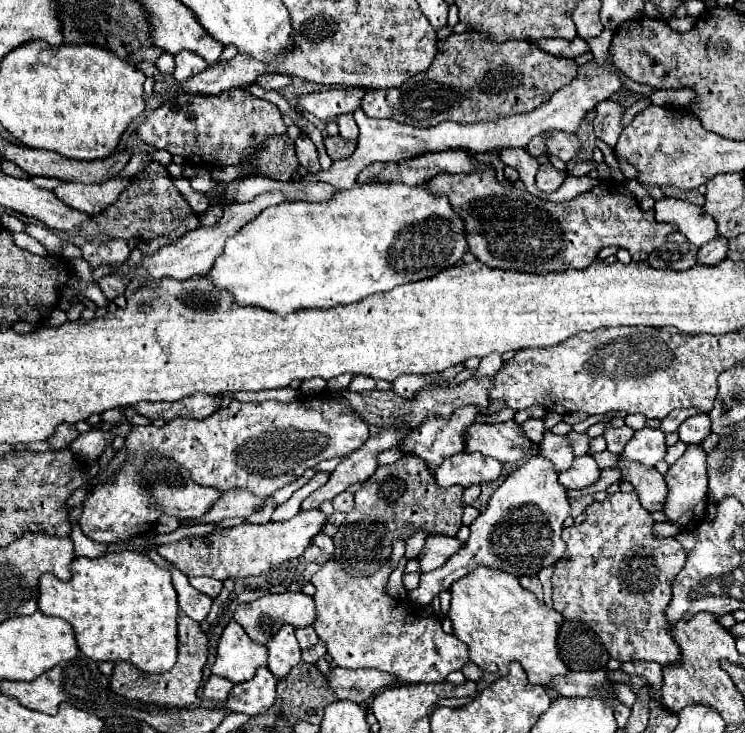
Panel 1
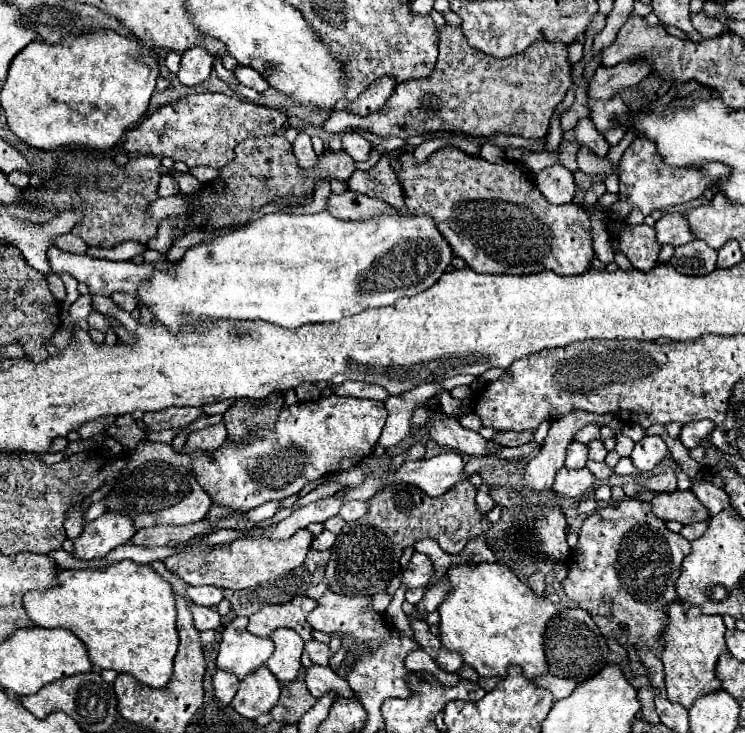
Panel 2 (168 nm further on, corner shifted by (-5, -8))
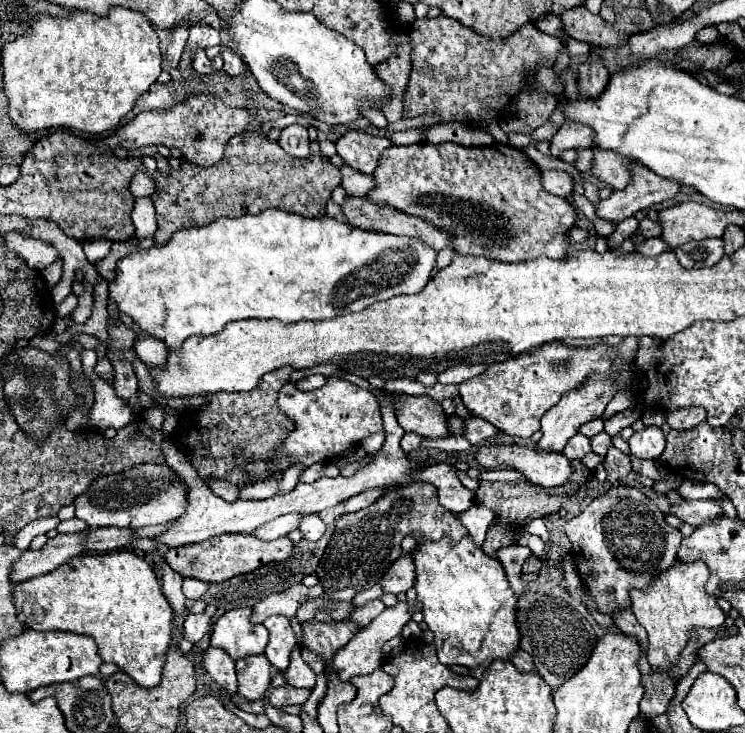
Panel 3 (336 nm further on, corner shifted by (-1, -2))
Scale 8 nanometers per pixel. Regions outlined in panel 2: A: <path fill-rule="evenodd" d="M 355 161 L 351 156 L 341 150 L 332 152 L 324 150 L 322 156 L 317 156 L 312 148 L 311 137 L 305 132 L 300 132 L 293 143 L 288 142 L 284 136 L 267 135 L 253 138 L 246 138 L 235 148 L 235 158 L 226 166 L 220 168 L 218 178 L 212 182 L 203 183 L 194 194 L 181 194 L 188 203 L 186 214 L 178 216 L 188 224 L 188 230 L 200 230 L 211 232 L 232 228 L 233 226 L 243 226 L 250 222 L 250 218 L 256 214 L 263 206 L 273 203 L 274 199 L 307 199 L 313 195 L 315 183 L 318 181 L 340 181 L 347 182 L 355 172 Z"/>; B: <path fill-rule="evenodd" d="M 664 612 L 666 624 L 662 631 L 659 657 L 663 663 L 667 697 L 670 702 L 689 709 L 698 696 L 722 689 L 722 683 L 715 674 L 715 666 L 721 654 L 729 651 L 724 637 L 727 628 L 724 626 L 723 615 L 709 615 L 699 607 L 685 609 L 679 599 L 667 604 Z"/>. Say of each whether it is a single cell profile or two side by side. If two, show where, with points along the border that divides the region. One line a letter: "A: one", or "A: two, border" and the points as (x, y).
A: two, border (292, 143), (293, 156), (301, 167), (311, 167), (319, 156)
B: one

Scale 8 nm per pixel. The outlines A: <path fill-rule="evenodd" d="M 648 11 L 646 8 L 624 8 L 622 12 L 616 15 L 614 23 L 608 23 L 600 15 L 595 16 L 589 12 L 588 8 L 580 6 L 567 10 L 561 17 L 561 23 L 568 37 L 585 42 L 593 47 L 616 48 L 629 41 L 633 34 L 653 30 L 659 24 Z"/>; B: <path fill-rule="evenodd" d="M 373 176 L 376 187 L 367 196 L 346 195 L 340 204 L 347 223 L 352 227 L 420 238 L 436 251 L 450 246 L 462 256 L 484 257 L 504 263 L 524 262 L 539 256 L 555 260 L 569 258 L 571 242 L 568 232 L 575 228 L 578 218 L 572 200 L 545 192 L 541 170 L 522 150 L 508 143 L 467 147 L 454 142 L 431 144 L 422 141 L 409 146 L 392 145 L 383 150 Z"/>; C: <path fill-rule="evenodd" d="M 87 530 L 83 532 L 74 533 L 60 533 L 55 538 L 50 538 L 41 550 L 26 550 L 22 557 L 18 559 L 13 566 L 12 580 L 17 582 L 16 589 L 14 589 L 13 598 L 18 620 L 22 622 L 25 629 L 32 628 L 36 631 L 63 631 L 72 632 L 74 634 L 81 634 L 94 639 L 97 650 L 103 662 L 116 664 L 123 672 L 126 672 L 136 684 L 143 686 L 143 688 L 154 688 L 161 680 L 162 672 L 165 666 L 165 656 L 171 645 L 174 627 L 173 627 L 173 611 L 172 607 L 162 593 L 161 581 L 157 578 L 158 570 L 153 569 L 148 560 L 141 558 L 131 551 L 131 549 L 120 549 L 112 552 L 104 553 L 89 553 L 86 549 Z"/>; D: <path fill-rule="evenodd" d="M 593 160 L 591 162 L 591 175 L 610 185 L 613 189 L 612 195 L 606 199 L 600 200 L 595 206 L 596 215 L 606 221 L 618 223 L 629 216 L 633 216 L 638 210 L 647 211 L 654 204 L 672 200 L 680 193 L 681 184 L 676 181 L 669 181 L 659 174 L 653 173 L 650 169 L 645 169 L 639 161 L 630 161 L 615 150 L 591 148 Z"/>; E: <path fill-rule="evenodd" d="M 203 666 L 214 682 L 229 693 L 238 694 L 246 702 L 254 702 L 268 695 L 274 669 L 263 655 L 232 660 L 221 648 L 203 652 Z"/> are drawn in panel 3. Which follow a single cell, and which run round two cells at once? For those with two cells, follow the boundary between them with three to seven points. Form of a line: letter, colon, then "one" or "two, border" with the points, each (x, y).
A: one
B: two, border (367, 195), (376, 202), (391, 205), (395, 209), (429, 221), (449, 235), (451, 246)
C: two, border (87, 552), (68, 559), (52, 571), (35, 575), (17, 583)
D: two, border (631, 161), (629, 164), (630, 179), (627, 184), (621, 189), (613, 190)
E: two, border (235, 661), (234, 671), (237, 692)

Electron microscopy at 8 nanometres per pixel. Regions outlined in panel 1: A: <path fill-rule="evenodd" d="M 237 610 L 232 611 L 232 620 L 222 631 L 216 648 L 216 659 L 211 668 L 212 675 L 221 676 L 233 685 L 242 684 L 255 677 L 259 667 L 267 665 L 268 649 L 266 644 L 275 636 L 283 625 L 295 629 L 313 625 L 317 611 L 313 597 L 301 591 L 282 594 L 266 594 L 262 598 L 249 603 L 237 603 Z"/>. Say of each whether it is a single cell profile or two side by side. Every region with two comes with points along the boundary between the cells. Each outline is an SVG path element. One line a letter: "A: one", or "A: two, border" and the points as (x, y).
A: two, border (232, 620), (236, 621), (256, 643), (265, 646)

